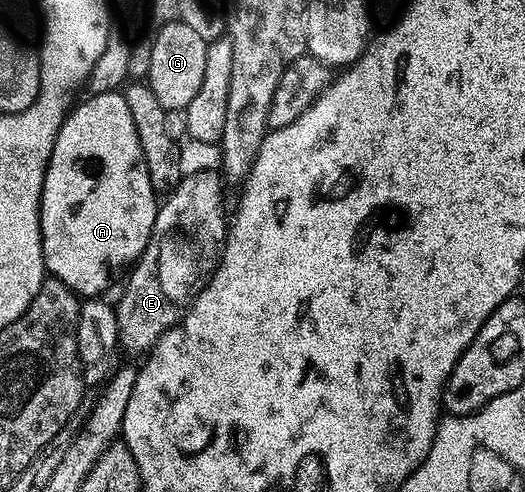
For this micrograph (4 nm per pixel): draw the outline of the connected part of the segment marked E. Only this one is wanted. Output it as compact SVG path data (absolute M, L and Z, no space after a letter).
M196 171L181 176L180 182L169 192L168 198L159 204L155 215L154 229L146 249L129 270L127 283L119 301L116 301L117 344L130 355L143 356L154 349L160 338L170 328L176 326L187 314L201 290L212 279L219 267L224 240L227 239L228 223L222 211L221 174L214 171Z

